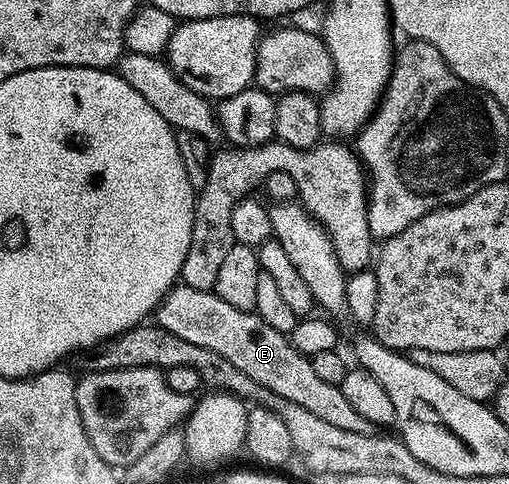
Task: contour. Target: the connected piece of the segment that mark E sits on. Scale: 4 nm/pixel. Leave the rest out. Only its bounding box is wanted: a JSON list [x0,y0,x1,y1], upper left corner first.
[156,284,375,433]

